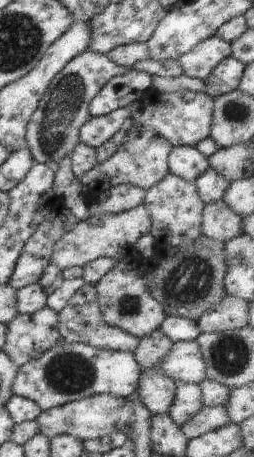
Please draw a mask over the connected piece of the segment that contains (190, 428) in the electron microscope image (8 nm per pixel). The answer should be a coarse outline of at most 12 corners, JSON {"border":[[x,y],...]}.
{"border":[[204,406],[180,428],[191,440],[232,421],[225,406]]}

